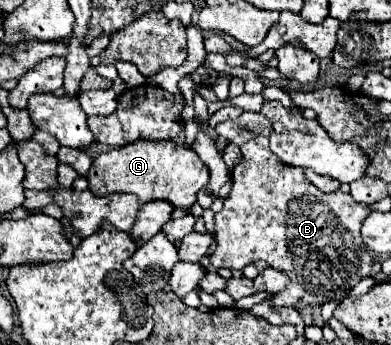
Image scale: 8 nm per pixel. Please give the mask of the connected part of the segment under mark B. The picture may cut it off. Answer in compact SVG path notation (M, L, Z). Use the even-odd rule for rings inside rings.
M257 136L251 138L241 146L241 162L233 168L233 188L223 204L223 210L215 214L215 234L217 234L217 248L211 254L211 266L215 270L229 268L241 270L247 264L257 260L267 262L273 268L285 270L291 278L291 284L275 294L275 302L271 308L285 308L285 306L299 306L299 304L325 304L327 300L343 300L347 298L349 290L371 272L371 252L363 248L363 240L359 236L359 228L367 218L369 210L367 204L359 204L353 200L351 194L335 190L331 194L321 192L315 188L307 178L305 170L299 166L285 164L279 160L271 148L269 138Z

